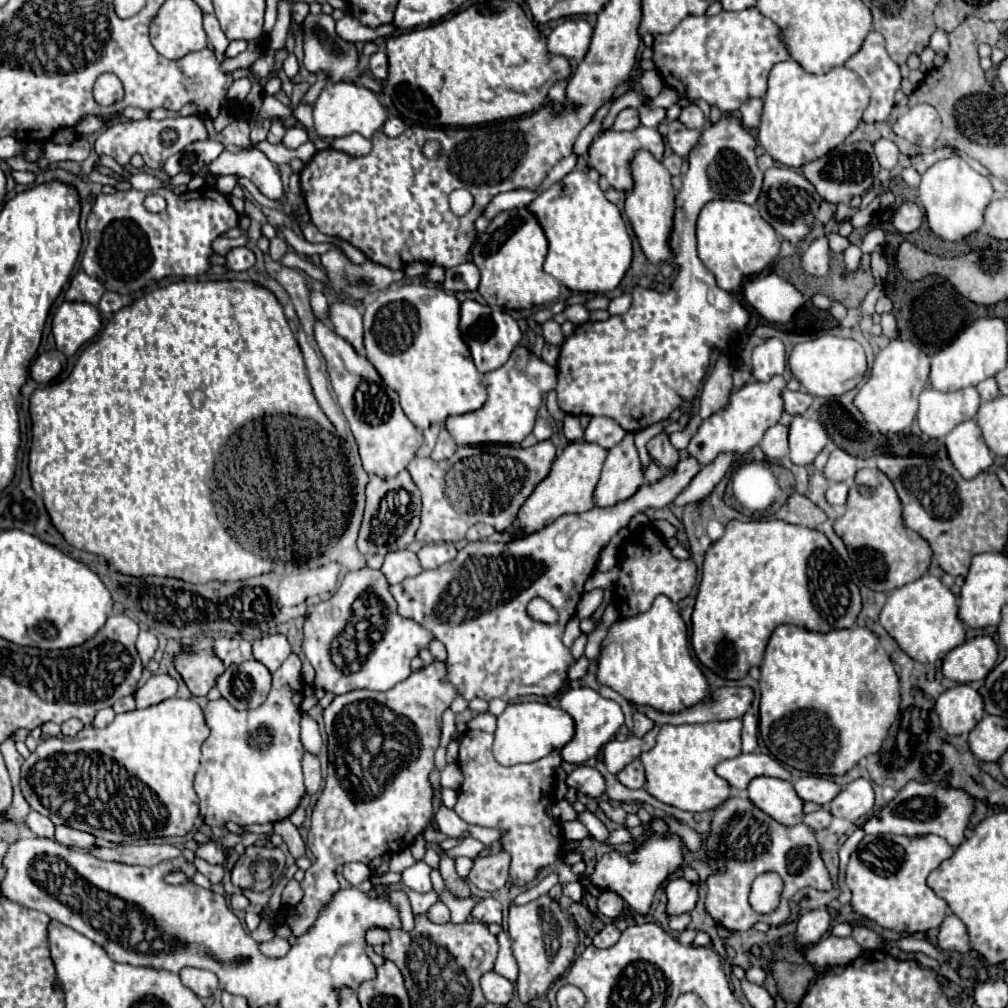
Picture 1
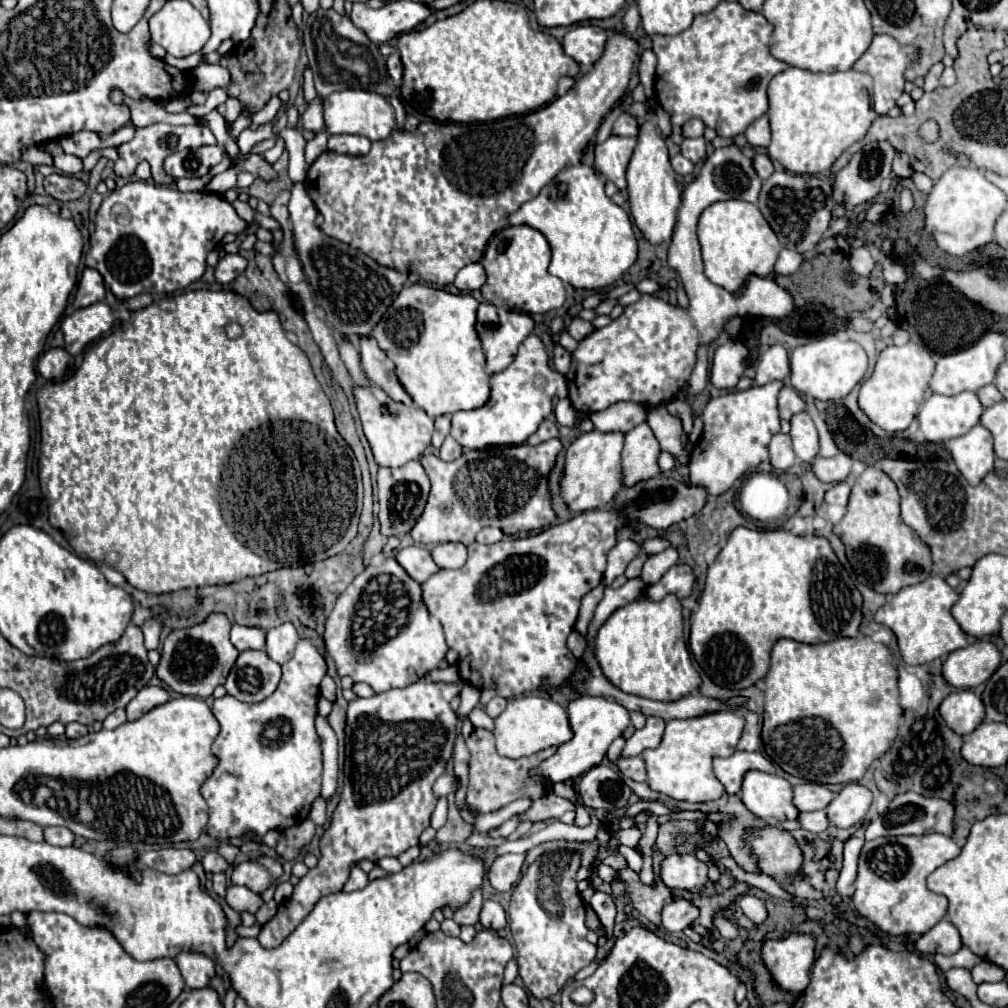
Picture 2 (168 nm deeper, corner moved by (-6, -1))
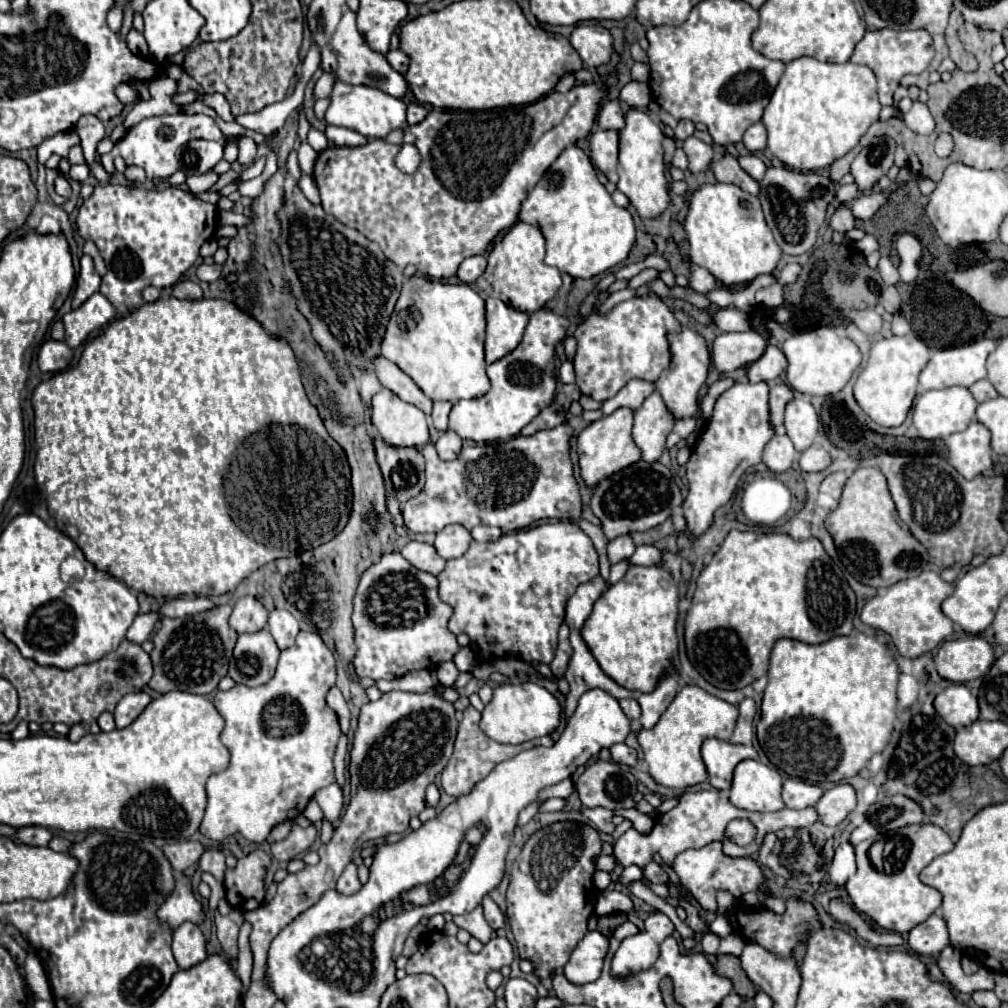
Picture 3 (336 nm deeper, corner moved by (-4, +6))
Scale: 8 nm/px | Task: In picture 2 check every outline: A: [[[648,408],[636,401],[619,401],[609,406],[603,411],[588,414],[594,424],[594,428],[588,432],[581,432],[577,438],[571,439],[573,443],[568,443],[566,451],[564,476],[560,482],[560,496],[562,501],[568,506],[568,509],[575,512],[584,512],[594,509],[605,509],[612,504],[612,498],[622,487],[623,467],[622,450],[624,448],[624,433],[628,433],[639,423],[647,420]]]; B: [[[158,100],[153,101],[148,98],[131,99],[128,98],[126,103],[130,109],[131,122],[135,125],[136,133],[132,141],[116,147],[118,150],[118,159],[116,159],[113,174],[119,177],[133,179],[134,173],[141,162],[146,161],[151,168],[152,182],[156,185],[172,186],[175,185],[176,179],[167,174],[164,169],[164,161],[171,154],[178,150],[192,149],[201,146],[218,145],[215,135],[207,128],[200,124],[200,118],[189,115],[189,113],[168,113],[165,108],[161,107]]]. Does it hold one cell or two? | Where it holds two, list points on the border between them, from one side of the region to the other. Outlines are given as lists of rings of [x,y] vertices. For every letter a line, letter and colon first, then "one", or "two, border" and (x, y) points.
A: two, border (594, 428), (603, 432), (618, 430), (623, 433)
B: two, border (199, 124), (171, 124), (158, 121), (136, 128)

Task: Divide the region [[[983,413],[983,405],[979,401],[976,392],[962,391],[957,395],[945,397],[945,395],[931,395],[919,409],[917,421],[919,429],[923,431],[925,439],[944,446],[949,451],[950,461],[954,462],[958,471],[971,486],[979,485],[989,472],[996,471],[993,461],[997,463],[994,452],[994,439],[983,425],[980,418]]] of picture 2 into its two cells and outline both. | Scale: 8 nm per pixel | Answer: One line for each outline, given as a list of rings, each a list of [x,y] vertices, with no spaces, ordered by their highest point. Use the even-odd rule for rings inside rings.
[[[962,391],[957,395],[931,395],[919,409],[917,421],[925,439],[945,446],[955,437],[966,435],[980,424],[983,405],[976,392]]]
[[[981,424],[975,425],[966,435],[950,439],[949,442],[946,442],[944,449],[950,452],[950,461],[954,462],[958,471],[961,472],[961,475],[971,486],[979,485],[979,482],[983,481],[989,472],[996,471],[996,468],[993,467],[993,461],[997,463],[994,452],[994,439],[991,432]]]

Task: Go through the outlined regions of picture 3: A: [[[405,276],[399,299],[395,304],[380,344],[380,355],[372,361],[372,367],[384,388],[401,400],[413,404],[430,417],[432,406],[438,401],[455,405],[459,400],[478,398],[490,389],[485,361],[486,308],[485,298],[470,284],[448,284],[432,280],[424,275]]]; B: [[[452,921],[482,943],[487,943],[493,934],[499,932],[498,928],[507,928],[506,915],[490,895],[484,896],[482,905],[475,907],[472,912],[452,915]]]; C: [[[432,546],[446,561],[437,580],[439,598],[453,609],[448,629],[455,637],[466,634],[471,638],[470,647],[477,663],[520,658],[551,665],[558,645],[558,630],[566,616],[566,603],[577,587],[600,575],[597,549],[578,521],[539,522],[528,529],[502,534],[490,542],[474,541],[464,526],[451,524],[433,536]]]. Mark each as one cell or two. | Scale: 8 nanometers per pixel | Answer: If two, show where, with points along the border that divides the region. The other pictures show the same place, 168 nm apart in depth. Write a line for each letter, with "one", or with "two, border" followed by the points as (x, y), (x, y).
A: two, border (380, 355), (382, 354), (392, 361), (434, 402)
B: two, border (482, 904), (484, 920), (495, 932)
C: two, border (473, 541), (461, 555), (445, 560)

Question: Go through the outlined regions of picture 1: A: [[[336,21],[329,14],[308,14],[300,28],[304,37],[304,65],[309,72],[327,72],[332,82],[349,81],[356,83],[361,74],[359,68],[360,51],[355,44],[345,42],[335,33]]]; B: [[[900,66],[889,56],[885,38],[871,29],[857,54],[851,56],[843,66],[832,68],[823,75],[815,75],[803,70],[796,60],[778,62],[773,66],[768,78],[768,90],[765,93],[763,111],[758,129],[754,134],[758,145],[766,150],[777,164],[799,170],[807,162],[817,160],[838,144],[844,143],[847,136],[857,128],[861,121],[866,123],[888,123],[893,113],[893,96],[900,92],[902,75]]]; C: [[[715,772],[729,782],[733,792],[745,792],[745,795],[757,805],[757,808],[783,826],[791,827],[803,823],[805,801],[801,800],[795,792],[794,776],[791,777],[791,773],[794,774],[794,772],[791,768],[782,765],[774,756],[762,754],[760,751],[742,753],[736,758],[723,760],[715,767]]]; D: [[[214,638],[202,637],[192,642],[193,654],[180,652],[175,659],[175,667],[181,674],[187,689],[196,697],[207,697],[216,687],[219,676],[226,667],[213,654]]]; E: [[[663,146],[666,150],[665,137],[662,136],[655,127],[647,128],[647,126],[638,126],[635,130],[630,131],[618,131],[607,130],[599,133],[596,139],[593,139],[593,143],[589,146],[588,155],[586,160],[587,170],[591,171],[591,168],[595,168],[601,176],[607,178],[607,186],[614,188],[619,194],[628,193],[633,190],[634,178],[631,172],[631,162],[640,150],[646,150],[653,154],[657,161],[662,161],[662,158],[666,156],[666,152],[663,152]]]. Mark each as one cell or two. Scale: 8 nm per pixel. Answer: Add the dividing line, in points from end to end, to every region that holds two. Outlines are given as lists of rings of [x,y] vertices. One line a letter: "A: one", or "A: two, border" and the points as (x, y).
A: one
B: two, border (844, 65), (852, 69), (869, 90), (869, 100), (861, 114), (862, 120)
C: two, border (792, 781), (769, 775), (759, 775), (748, 784), (745, 791)
D: one
E: one

